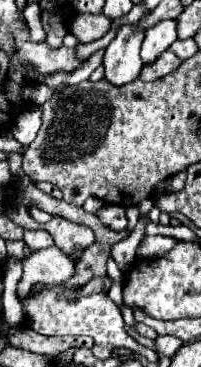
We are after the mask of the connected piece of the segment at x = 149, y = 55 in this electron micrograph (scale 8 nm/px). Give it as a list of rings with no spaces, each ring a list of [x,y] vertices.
[[[160,20],[160,24],[156,24],[156,28],[148,28],[146,38],[142,42],[142,62],[154,62],[164,50],[168,50],[168,46],[176,40],[176,20]]]

